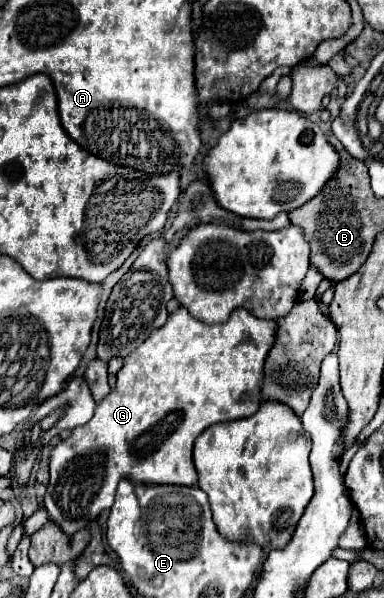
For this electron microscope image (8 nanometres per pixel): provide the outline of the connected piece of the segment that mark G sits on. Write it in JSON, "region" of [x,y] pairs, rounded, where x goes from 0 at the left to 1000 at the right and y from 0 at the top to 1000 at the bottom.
{"region":[[[466,512],[456,522],[440,525],[435,538],[398,552],[383,569],[357,579],[336,595],[326,595],[320,602],[320,615],[305,622],[305,645],[299,652],[247,682],[242,699],[221,709],[221,712],[201,712],[185,729],[174,736],[159,736],[138,756],[133,756],[133,773],[128,773],[128,786],[133,786],[133,803],[117,823],[117,849],[133,863],[138,873],[148,873],[154,880],[164,880],[169,893],[190,893],[211,883],[221,883],[221,876],[242,866],[253,866],[263,860],[263,853],[289,849],[294,836],[299,836],[299,823],[305,823],[305,809],[315,799],[341,799],[352,806],[372,806],[372,809],[471,809],[471,813],[508,813],[513,809],[513,789],[503,779],[503,739],[508,732],[539,719],[555,709],[570,706],[602,706],[602,702],[622,702],[622,699],[643,699],[659,696],[674,686],[680,676],[680,639],[685,639],[685,615],[690,615],[690,602],[711,582],[721,569],[721,538],[716,535],[685,535],[669,532],[659,525],[648,525],[638,515],[617,515],[602,522],[596,535],[581,542],[534,542],[503,528],[492,528],[487,515]]]}

